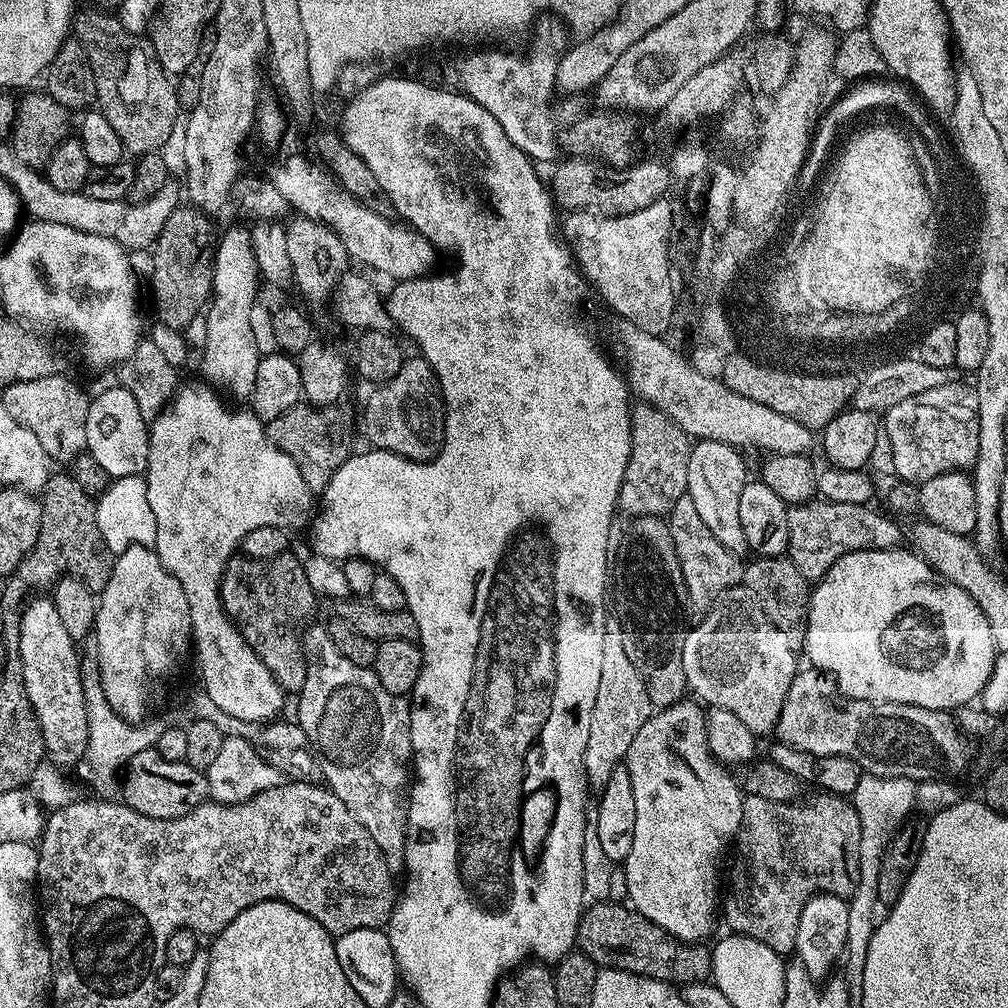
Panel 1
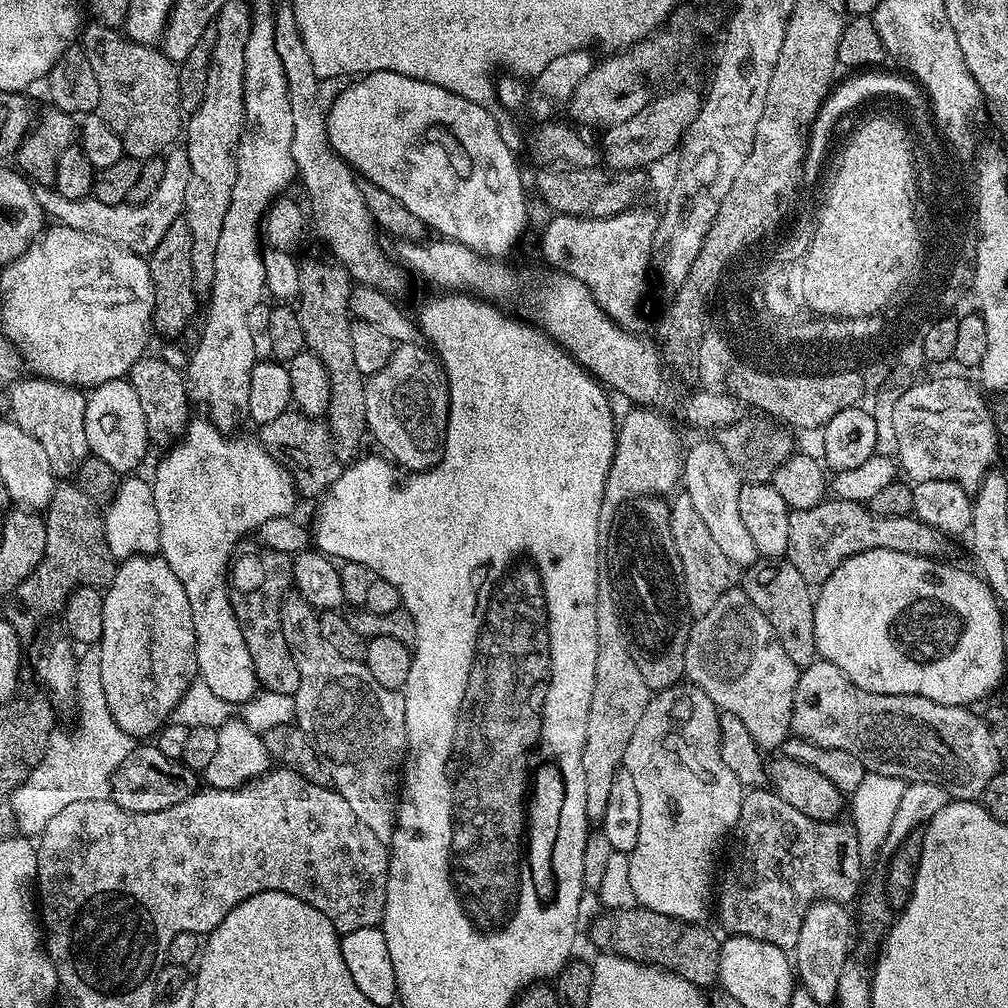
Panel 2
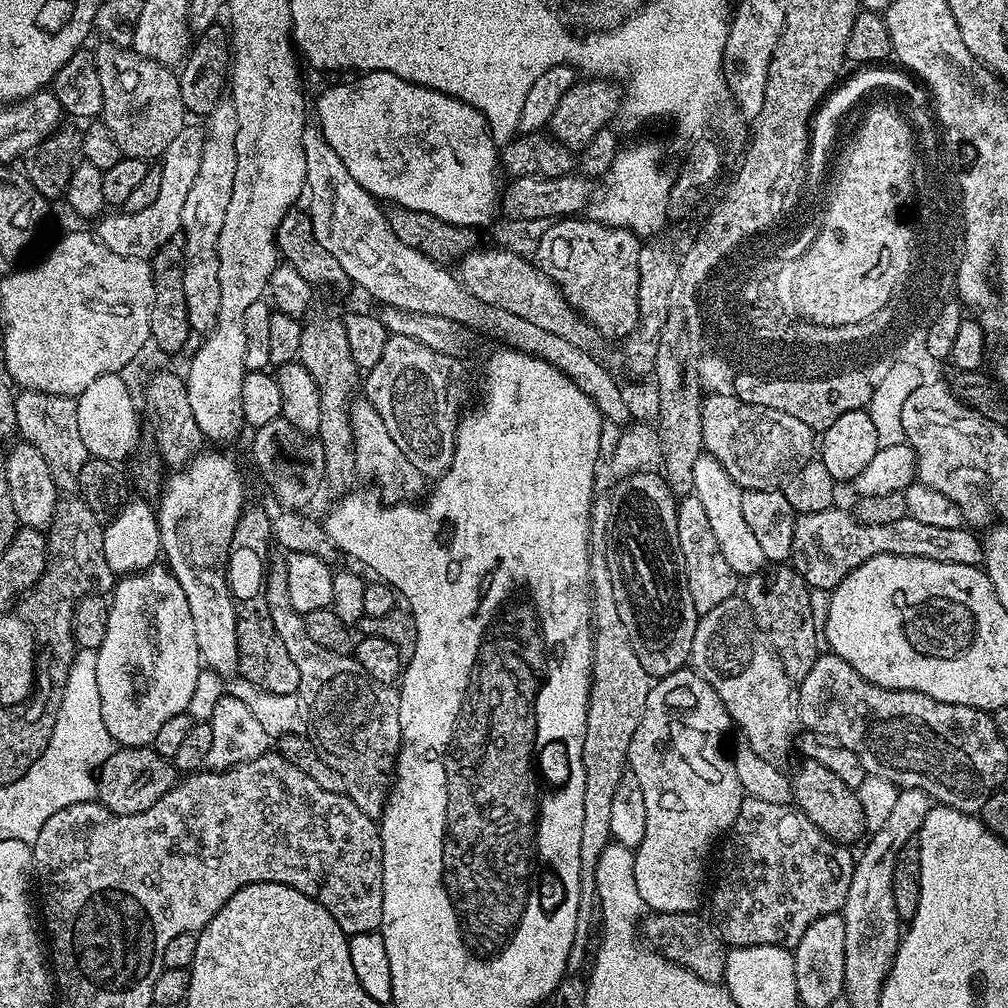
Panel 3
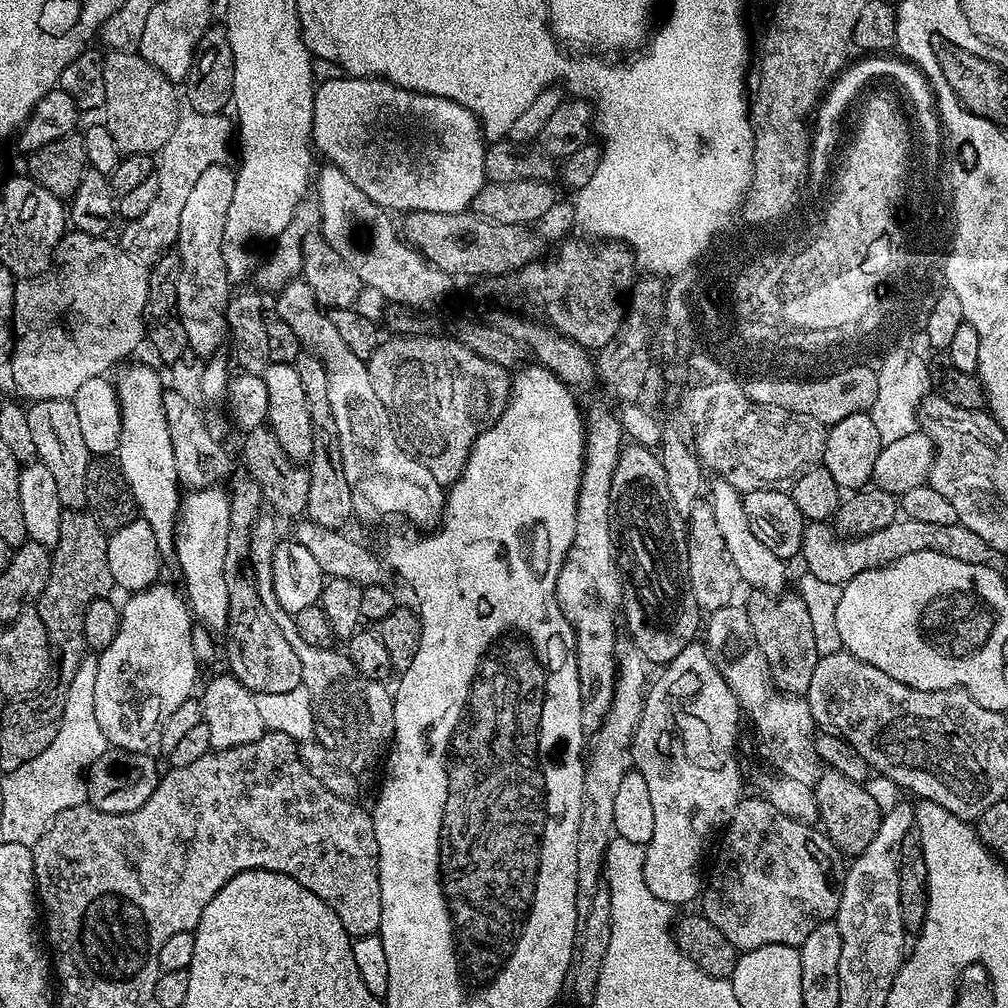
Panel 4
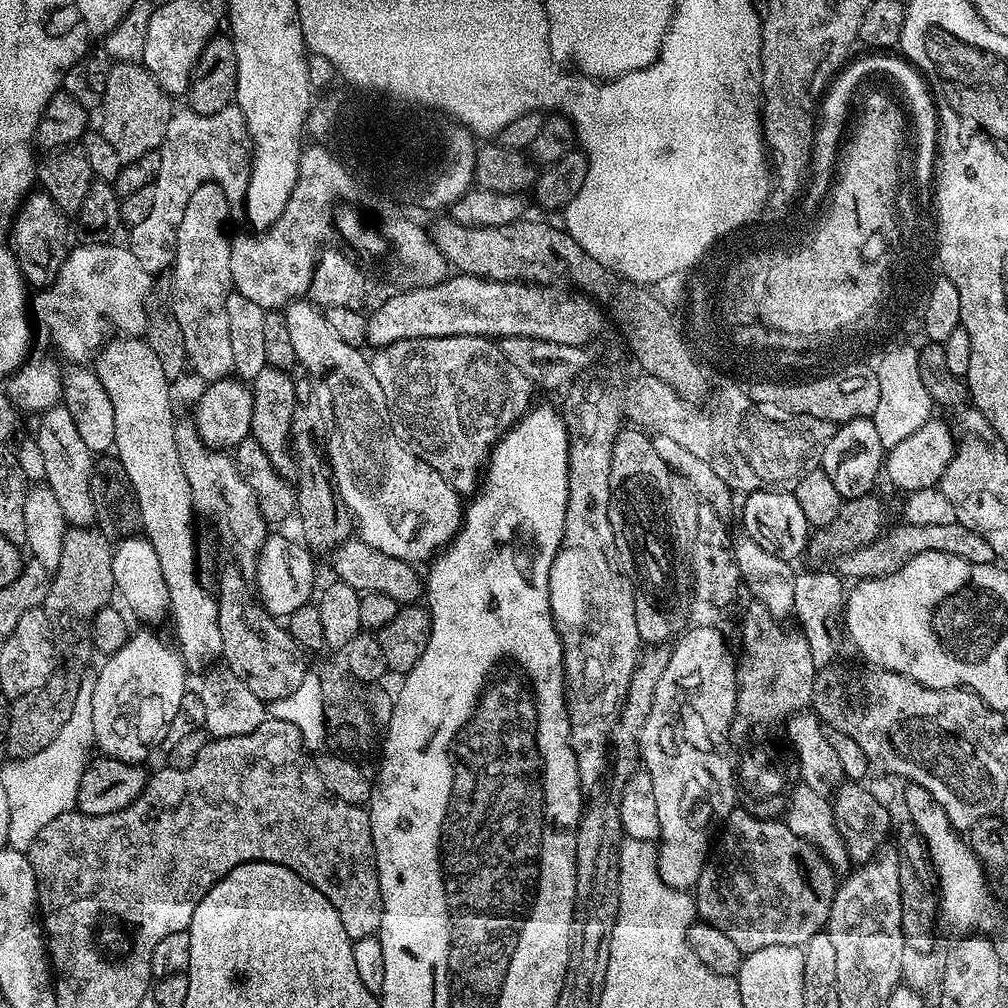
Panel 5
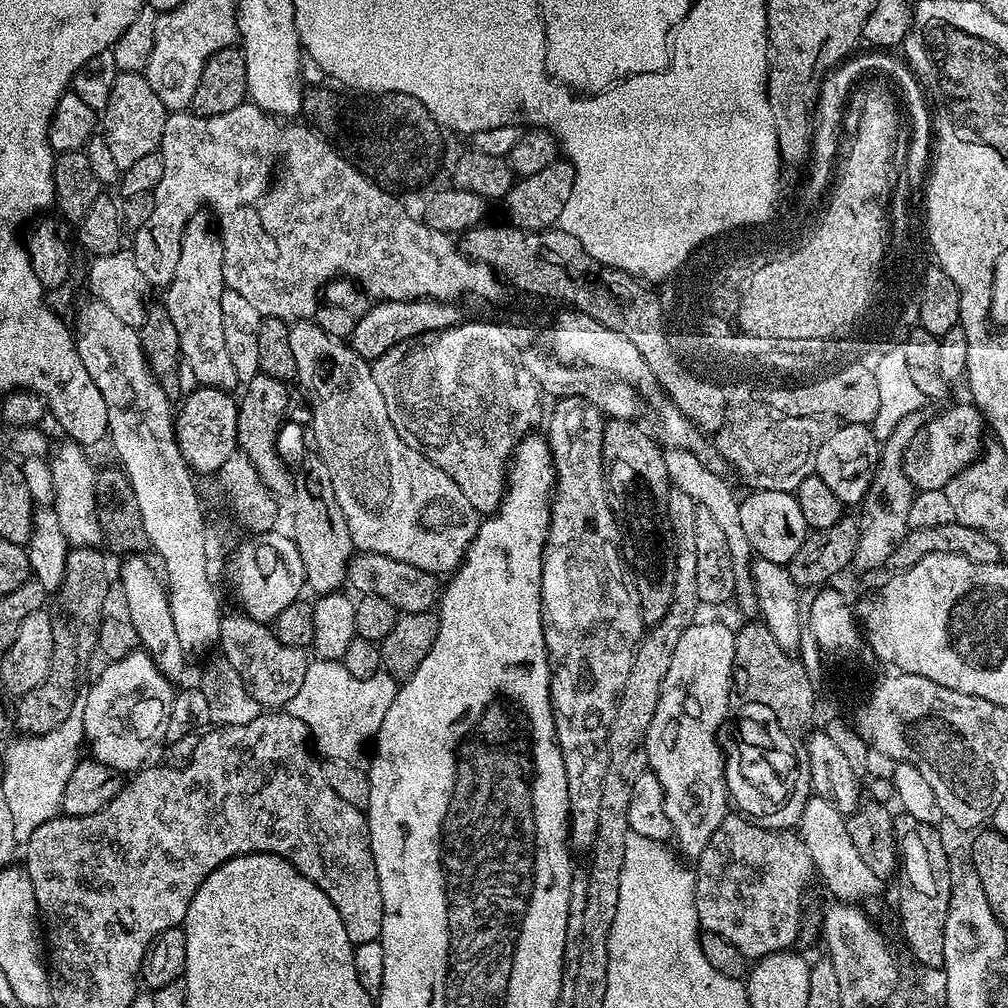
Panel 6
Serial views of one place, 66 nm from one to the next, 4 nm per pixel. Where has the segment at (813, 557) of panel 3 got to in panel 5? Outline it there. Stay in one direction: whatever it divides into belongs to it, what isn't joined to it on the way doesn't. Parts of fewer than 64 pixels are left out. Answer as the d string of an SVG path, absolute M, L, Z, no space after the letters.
M903 522L897 524L897 528L892 528L889 532L887 529L877 540L862 546L862 550L854 550L839 557L834 564L835 571L852 582L873 580L902 570L902 566L906 566L910 558L918 558L918 554L927 552L954 554L954 558L966 558L966 562L975 564L991 564L996 560L994 550L990 550L990 542L986 542L982 534L974 534L974 530L961 524L955 523L950 526L914 526Z

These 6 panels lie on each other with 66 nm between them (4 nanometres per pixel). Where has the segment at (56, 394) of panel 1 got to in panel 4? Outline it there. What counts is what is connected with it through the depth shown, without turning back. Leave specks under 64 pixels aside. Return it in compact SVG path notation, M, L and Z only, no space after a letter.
M37 400L26 408L31 437L34 438L39 463L50 470L58 485L58 498L65 509L80 510L88 503L86 498L86 470L90 453L82 438L82 429L78 427L78 410L71 400Z

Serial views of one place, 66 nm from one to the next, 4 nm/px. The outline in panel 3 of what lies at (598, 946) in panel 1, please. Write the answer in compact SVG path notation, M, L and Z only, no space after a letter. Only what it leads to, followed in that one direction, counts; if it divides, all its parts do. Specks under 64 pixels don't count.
M699 911L652 912L645 915L642 921L642 936L668 960L681 964L683 968L706 982L718 984L726 974L728 948L715 927L705 917L704 921L700 915Z

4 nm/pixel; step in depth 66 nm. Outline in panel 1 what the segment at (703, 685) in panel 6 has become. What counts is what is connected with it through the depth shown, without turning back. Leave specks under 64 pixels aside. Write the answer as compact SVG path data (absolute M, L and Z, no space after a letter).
M681 702L672 704L669 708L662 708L653 711L647 722L638 730L634 742L630 742L630 750L626 757L626 767L630 774L630 783L634 786L634 842L630 846L630 854L622 861L622 871L626 878L628 888L627 899L631 907L642 913L650 922L657 924L664 932L674 937L675 940L683 940L686 944L707 941L707 936L712 932L712 923L718 920L718 892L716 896L716 867L720 864L720 855L724 852L724 847L731 845L736 839L736 834L740 830L742 822L742 806L744 796L741 785L736 778L732 778L729 769L721 764L712 755L708 745L708 735L706 734L705 709L699 703L688 704Z

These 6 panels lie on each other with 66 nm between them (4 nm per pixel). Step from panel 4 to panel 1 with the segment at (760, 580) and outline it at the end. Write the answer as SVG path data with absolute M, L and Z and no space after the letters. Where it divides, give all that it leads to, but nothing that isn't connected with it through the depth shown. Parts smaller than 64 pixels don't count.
M698 440L692 444L692 453L688 463L688 490L686 495L694 502L702 522L726 546L726 550L737 554L749 551L746 534L742 534L742 521L738 519L738 502L750 473L744 465L741 449L726 442Z

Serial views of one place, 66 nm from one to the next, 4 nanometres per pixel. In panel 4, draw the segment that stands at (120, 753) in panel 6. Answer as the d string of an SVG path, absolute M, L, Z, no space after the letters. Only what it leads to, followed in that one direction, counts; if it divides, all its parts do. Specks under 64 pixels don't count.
M157 582L151 584L150 587L144 588L140 592L133 592L127 597L128 601L122 604L120 608L119 633L114 638L114 642L110 642L110 646L106 651L99 653L98 656L98 679L94 682L94 714L98 718L98 726L102 726L102 734L106 734L109 745L114 748L121 748L127 752L151 753L160 743L162 726L166 726L170 714L174 714L174 710L178 710L178 706L182 706L182 702L193 699L194 696L192 687L196 684L196 668L198 668L198 661L192 645L194 615L187 599L182 595L181 589L179 587L171 588L170 585L164 583Z

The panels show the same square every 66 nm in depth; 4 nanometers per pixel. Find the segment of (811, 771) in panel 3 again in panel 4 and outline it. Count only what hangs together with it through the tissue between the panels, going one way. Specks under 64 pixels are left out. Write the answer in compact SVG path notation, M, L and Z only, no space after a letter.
M824 770L821 771L819 778L816 779L814 791L816 801L818 802L818 810L820 811L818 824L824 835L830 838L833 846L845 857L851 858L862 854L862 850L866 850L866 846L870 846L874 834L878 834L878 826L880 825L880 817L882 815L878 802L874 802L874 798L870 798L867 787L858 782L850 782L850 778L846 778L846 774Z

